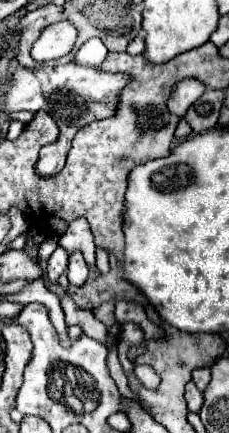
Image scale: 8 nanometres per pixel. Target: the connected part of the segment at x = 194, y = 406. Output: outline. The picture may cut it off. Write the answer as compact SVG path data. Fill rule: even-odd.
M188 382L186 384L186 402L188 402L188 410L190 412L198 412L200 406L202 406L202 392L196 388L194 382Z

